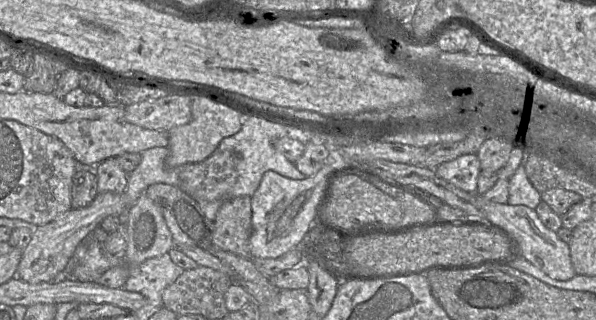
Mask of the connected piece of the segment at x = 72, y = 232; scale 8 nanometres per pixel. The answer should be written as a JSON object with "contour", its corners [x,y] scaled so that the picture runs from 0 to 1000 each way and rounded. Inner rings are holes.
{"contour":[[[174,600],[166,603],[149,644],[134,653],[121,650],[89,691],[62,706],[50,759],[39,781],[27,866],[50,888],[87,881],[101,869],[136,753],[151,734],[178,678],[210,669],[215,653],[208,603]]]}

